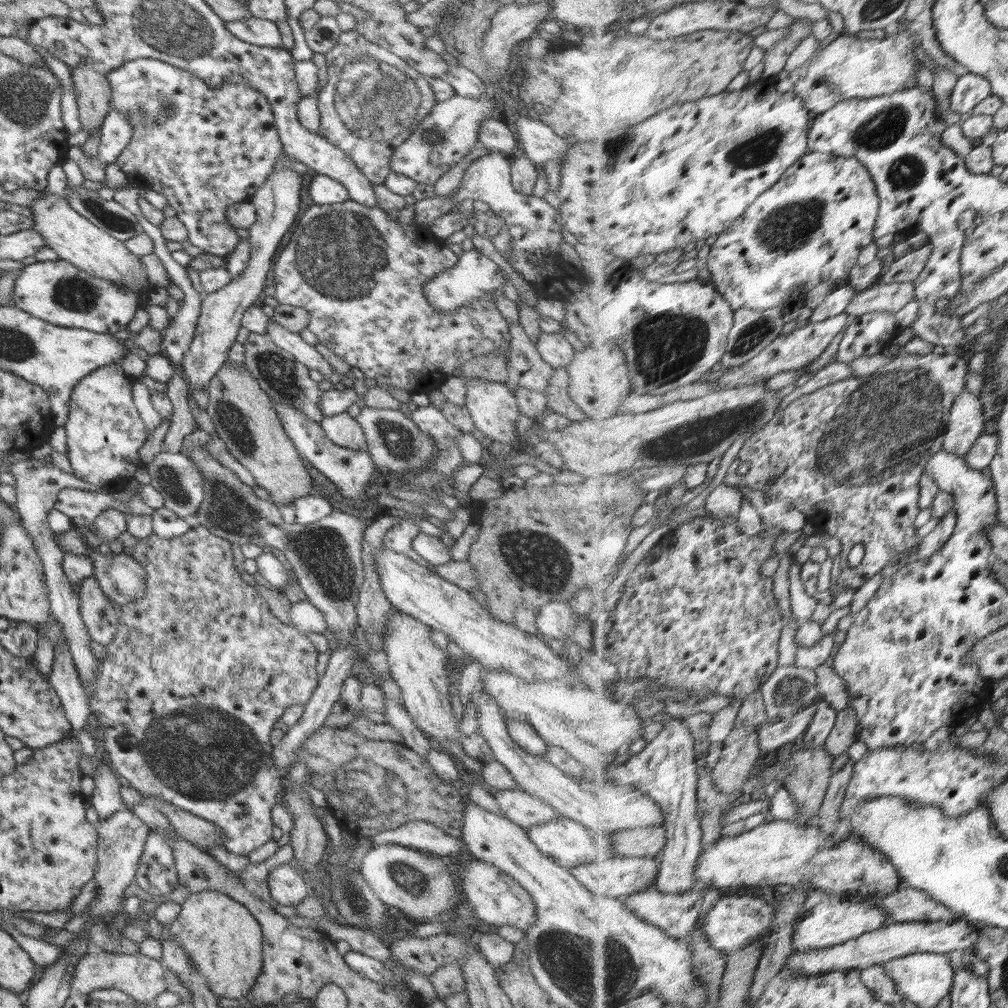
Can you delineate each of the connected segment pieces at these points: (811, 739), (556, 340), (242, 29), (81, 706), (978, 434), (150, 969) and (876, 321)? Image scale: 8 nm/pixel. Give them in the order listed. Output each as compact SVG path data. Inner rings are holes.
M828 701L822 702L818 709L816 720L800 740L800 749L817 749L825 746L831 733L835 730L839 710Z
M542 333L536 342L539 355L555 370L566 368L573 359L577 349L567 338L560 333Z
M266 19L234 20L225 23L228 29L236 38L247 43L258 46L280 47L281 32L274 21Z
M58 641L53 650L53 670L48 682L54 688L72 730L80 731L91 720L91 706L67 646Z
M965 390L951 412L951 424L948 427L948 434L944 436L944 449L953 452L960 457L968 457L975 448L977 442L983 437L986 430L986 412L984 412L984 402L976 394Z
M102 951L98 954L86 953L84 958L75 964L71 980L73 994L89 994L93 990L116 988L129 994L138 1003L153 1004L156 996L167 990L165 968L159 960L142 953L118 954Z
M887 311L864 314L847 328L838 350L838 361L851 364L863 356L872 356L892 349L901 329L894 313Z

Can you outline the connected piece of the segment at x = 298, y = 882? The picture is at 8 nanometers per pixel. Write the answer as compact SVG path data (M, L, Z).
M280 865L270 871L268 886L272 900L284 906L296 906L307 897L310 888L298 868Z

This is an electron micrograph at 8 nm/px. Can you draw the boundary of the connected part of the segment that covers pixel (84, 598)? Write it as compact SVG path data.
M92 576L81 581L78 595L81 617L91 640L110 645L120 625L119 613Z

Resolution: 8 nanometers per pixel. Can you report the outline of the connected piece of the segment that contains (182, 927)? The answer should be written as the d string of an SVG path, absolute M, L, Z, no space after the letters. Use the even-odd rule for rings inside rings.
M215 890L192 893L181 907L166 933L179 942L217 997L245 997L263 970L263 934L258 921L243 904Z

